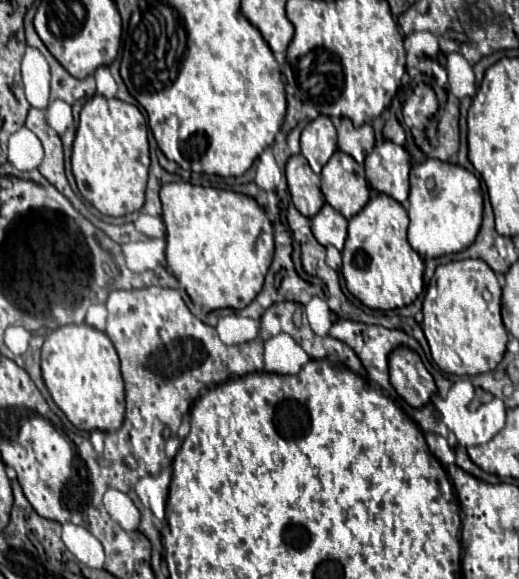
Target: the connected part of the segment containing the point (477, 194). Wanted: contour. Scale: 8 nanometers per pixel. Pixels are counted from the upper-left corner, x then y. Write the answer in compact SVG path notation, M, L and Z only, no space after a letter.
M425 160L415 164L409 174L409 244L421 254L421 258L439 258L445 254L455 254L471 246L477 230L481 226L483 214L483 192L481 182L475 174L459 164L449 164L441 160Z

